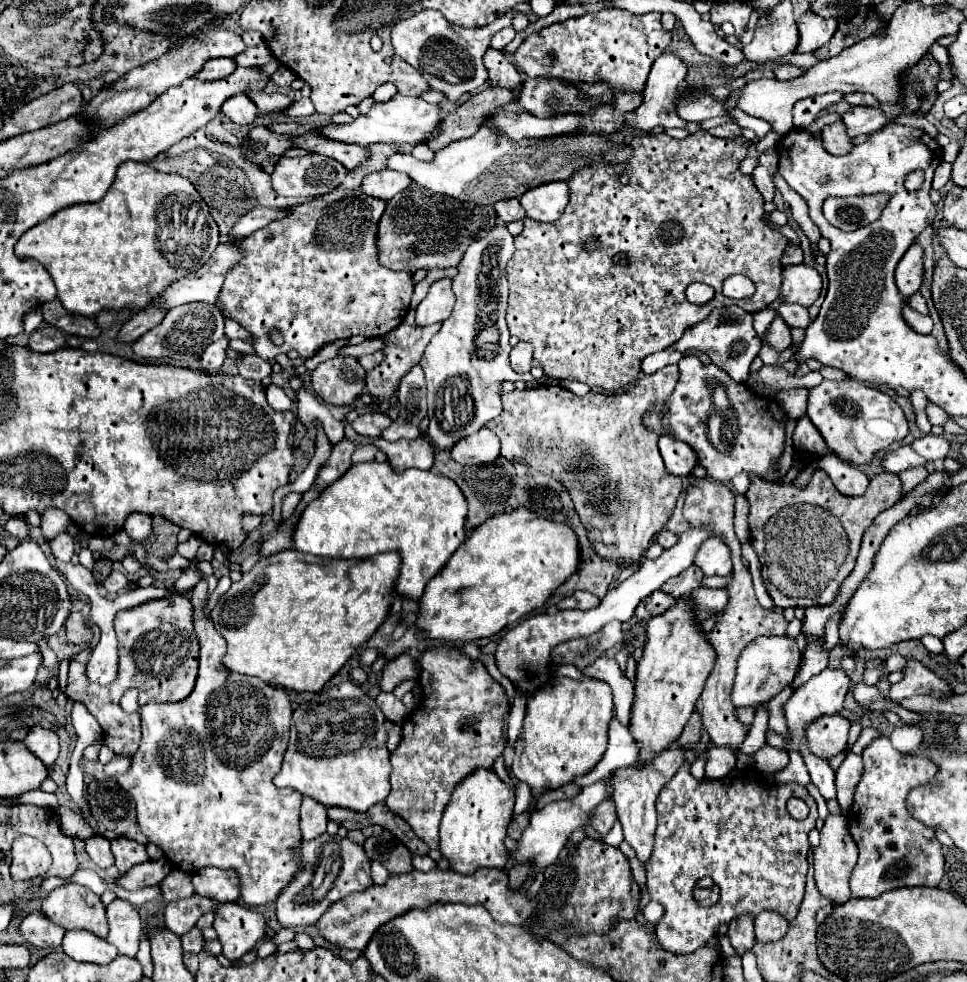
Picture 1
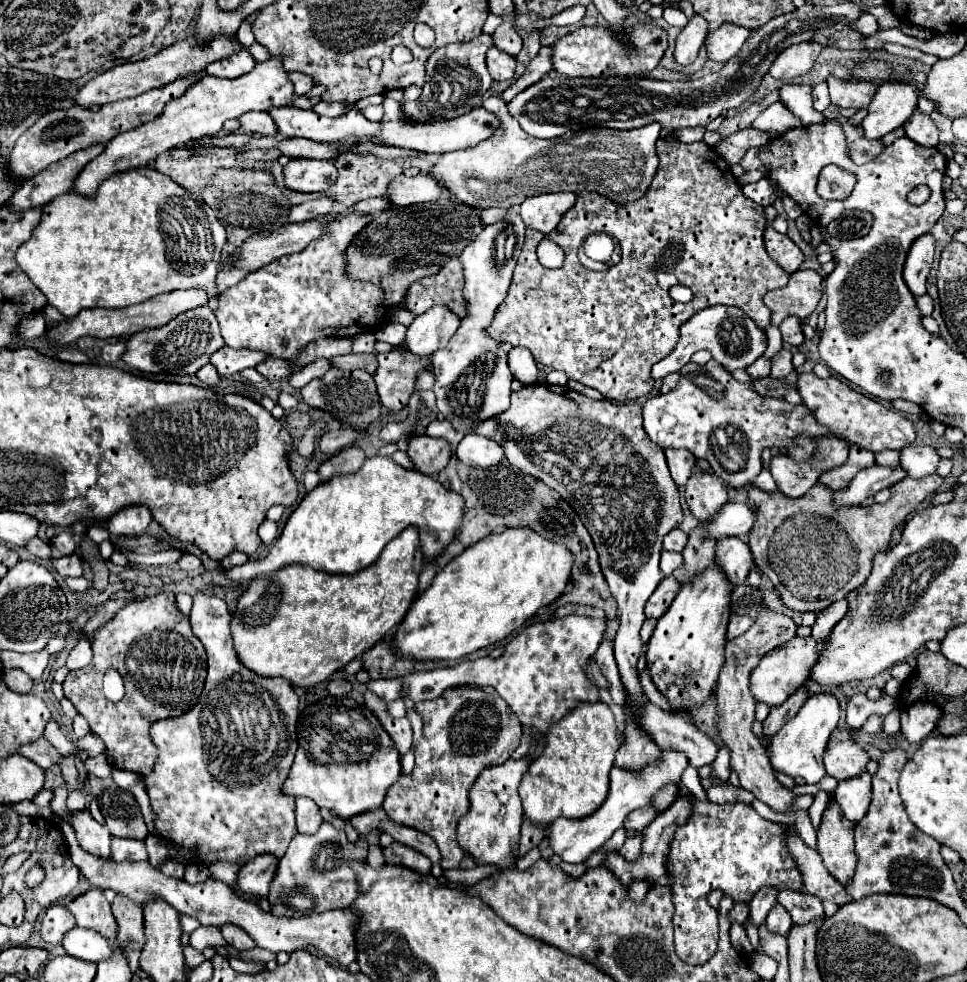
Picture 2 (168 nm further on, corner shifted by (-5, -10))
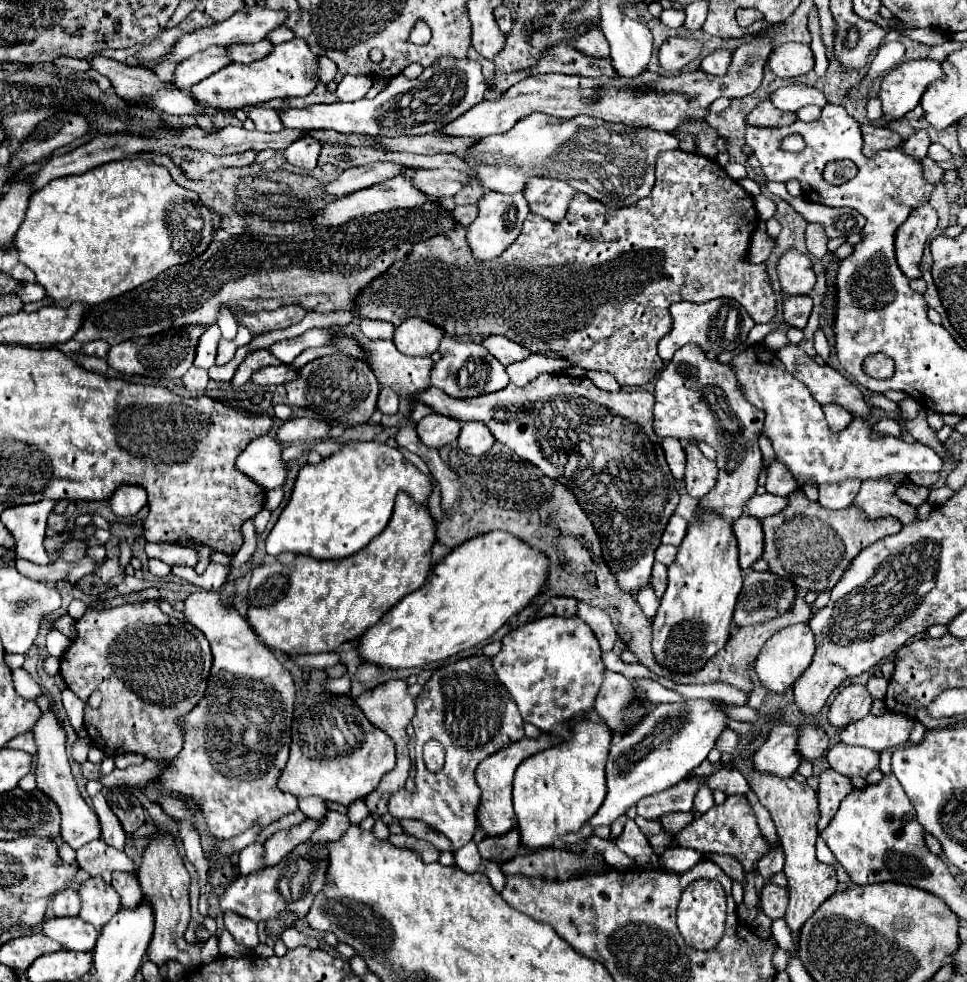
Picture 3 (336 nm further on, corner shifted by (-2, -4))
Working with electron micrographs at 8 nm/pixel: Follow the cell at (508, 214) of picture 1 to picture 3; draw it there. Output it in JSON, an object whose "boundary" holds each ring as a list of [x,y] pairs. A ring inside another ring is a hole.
{"boundary":[[[465,204],[465,206],[457,206],[453,210],[453,218],[461,226],[469,226],[475,220],[475,216],[477,216],[477,204]]]}

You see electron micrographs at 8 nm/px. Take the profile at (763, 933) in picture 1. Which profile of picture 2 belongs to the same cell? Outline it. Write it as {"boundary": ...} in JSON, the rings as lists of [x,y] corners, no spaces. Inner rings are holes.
{"boundary":[[[776,904],[776,906],[768,912],[766,924],[768,924],[768,930],[770,930],[770,932],[788,934],[788,930],[790,930],[790,926],[792,926],[792,918],[790,918],[788,910],[786,910],[782,904]]]}

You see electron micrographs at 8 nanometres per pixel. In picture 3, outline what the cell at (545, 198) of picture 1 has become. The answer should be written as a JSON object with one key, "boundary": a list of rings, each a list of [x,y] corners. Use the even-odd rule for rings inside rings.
{"boundary":[[[531,178],[523,190],[529,210],[551,222],[559,222],[565,216],[567,204],[575,196],[575,188],[567,182],[553,178]]]}

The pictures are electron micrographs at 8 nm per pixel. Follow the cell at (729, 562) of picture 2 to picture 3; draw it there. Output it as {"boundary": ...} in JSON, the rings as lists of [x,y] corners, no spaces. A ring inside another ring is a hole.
{"boundary":[[[741,516],[739,520],[733,522],[733,534],[737,538],[737,548],[739,548],[739,566],[741,570],[747,570],[763,552],[761,520],[751,516]]]}

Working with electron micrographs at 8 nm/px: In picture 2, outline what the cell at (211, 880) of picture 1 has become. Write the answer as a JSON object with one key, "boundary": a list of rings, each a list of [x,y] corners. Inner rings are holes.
{"boundary":[[[274,854],[254,856],[252,860],[246,862],[246,866],[242,866],[236,888],[242,894],[266,898],[266,890],[268,890],[270,880],[274,878],[276,866],[278,866],[278,858],[274,858]]]}

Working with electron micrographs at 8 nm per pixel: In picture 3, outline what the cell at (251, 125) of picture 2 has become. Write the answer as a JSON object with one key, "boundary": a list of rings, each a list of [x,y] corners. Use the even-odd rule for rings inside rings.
{"boundary":[[[253,106],[253,108],[247,110],[247,116],[253,120],[255,128],[261,130],[261,132],[279,132],[279,130],[283,130],[283,124],[279,120],[279,112],[277,110]]]}

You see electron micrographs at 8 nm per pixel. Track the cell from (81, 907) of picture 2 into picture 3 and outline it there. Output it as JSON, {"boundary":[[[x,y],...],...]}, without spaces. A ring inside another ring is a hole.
{"boundary":[[[101,876],[85,880],[79,888],[79,898],[79,918],[93,924],[97,930],[101,930],[107,924],[107,920],[111,920],[111,916],[115,916],[115,912],[119,912],[121,908],[119,894],[115,894],[111,884],[105,884]]]}

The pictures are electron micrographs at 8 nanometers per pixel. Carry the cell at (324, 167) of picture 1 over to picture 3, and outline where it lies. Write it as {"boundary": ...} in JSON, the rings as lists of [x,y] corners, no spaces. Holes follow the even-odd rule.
{"boundary":[[[315,138],[297,140],[285,150],[285,160],[297,168],[313,170],[317,166],[317,158],[321,152],[321,144]]]}

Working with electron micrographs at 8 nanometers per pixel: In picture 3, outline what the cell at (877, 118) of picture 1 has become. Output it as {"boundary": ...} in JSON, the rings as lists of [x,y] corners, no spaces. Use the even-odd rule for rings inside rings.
{"boundary":[[[909,60],[891,70],[879,90],[879,100],[883,104],[883,120],[901,120],[907,112],[911,112],[919,100],[923,90],[933,82],[943,78],[941,62],[935,60]]]}

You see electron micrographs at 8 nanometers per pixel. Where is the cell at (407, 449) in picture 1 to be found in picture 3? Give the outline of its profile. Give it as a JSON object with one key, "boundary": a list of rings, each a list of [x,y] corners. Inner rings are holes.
{"boundary":[[[431,414],[425,416],[419,424],[417,424],[417,436],[423,444],[427,444],[429,448],[441,450],[443,446],[451,444],[453,440],[457,440],[461,430],[461,422],[441,416],[441,414]]]}

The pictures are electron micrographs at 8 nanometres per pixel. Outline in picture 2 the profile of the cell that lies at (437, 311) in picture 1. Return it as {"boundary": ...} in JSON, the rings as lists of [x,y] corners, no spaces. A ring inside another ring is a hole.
{"boundary":[[[432,306],[408,326],[406,346],[416,356],[432,356],[436,350],[448,344],[458,326],[458,316],[450,314],[450,310],[444,310],[444,306]]]}

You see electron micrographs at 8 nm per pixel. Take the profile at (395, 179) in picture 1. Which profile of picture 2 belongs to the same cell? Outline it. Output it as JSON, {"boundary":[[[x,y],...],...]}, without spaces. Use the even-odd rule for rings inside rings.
{"boundary":[[[418,174],[418,176],[402,176],[396,178],[390,184],[390,202],[394,206],[410,206],[410,204],[422,204],[422,202],[432,202],[442,196],[444,188],[438,184],[436,178],[428,174]]]}

